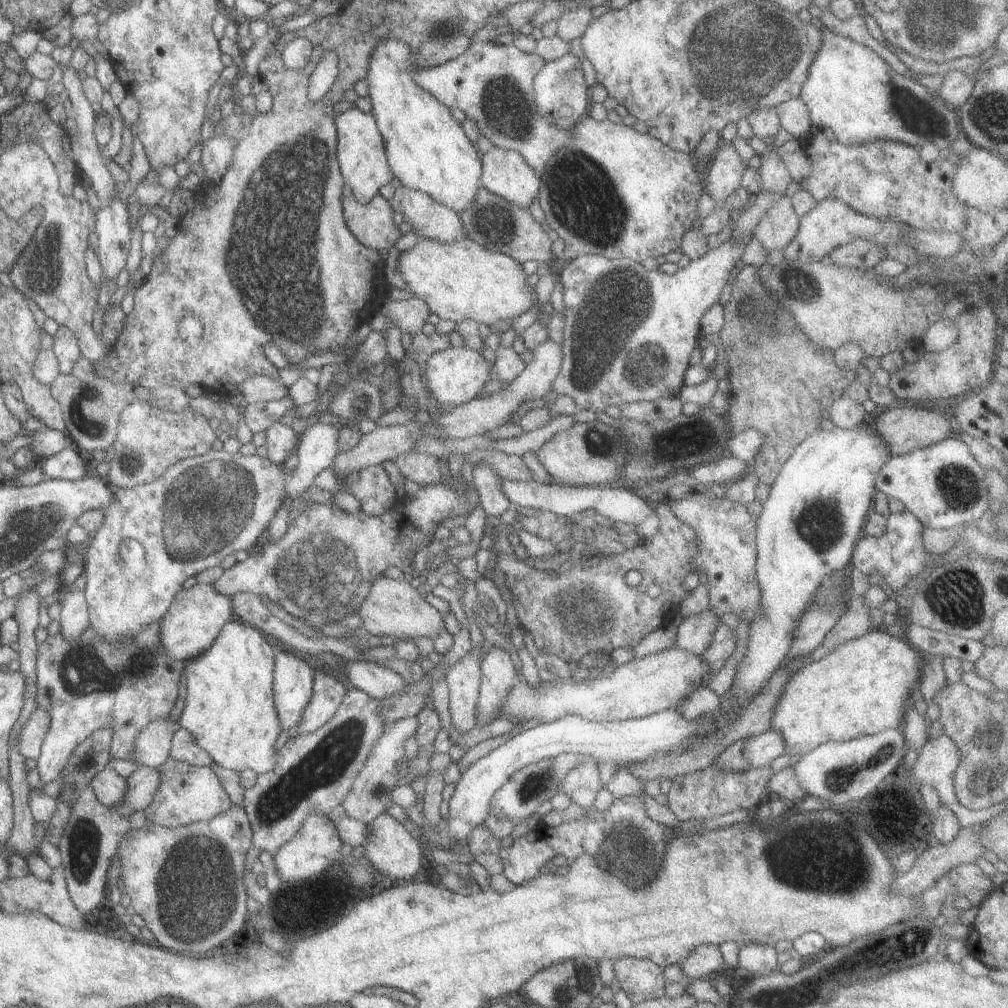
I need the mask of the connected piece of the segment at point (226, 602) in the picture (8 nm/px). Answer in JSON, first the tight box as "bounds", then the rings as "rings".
{"bounds":[158,583,231,662],"rings":[[[196,583],[189,589],[179,589],[159,620],[158,641],[164,654],[183,662],[196,657],[215,640],[231,612],[231,597],[219,594],[211,584]]]}

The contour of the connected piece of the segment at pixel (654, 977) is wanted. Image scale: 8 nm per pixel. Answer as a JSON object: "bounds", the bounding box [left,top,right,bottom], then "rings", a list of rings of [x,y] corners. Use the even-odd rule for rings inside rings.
{"bounds":[611,957,664,1005],"rings":[[[621,957],[611,962],[620,990],[623,990],[633,1005],[664,994],[662,967],[651,960]]]}

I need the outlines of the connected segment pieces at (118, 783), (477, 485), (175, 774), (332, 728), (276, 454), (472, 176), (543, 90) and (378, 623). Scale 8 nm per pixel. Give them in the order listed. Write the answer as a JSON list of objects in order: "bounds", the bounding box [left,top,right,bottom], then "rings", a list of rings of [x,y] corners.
[{"bounds":[88,766,126,807],"rings":[[[105,766],[89,781],[88,786],[103,806],[110,807],[122,801],[126,779]]]},{"bounds":[472,463,510,516],"rings":[[[483,463],[472,468],[472,483],[478,495],[479,504],[486,516],[500,516],[510,508],[510,500],[501,490],[501,479]]]},{"bounds":[143,757,231,827],"rings":[[[171,757],[157,766],[159,782],[151,802],[143,809],[147,821],[160,827],[178,827],[195,821],[206,821],[225,812],[231,801],[223,791],[217,776],[209,767],[198,767],[173,760]]]},{"bounds":[243,689,385,854],"rings":[[[359,689],[348,690],[341,699],[333,716],[311,732],[288,738],[276,750],[274,768],[266,773],[259,773],[253,786],[243,792],[243,805],[249,826],[252,828],[252,846],[272,854],[284,842],[287,842],[302,825],[304,818],[311,813],[332,817],[338,812],[341,801],[350,792],[352,782],[367,757],[371,754],[373,746],[384,731],[385,722],[378,713],[380,699],[371,698]]]},{"bounds":[264,421,301,465],"rings":[[[275,421],[269,428],[264,430],[264,445],[266,458],[273,464],[280,465],[288,454],[296,452],[301,439],[287,425]]]},{"bounds":[363,39,481,213],"rings":[[[384,39],[378,41],[368,58],[366,75],[363,78],[368,88],[373,115],[377,130],[384,140],[384,155],[392,176],[399,180],[401,186],[421,191],[440,205],[453,212],[461,213],[469,209],[479,190],[478,178],[481,172],[480,155],[462,131],[460,124],[450,115],[450,109],[437,102],[430,94],[420,89],[413,81],[415,68],[410,65],[409,47],[401,41]]]},{"bounds":[532,53,591,128],"rings":[[[565,53],[555,60],[546,61],[542,69],[532,78],[536,110],[542,118],[546,118],[555,127],[571,128],[581,116],[588,112],[591,105],[587,93],[589,87],[583,82],[580,61],[581,58],[575,57],[572,53]]]},{"bounds":[356,575,444,641],"rings":[[[379,575],[356,608],[361,627],[369,634],[390,640],[407,641],[415,637],[433,638],[443,627],[444,614],[425,601],[405,579],[393,580]]]}]

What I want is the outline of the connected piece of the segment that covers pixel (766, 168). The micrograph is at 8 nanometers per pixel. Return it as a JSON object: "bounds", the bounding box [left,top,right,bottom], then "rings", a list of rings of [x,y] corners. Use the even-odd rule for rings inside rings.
{"bounds":[759,147,791,194],"rings":[[[773,147],[759,156],[760,192],[767,191],[771,194],[783,194],[787,184],[791,181],[791,177],[780,156],[780,150]]]}

